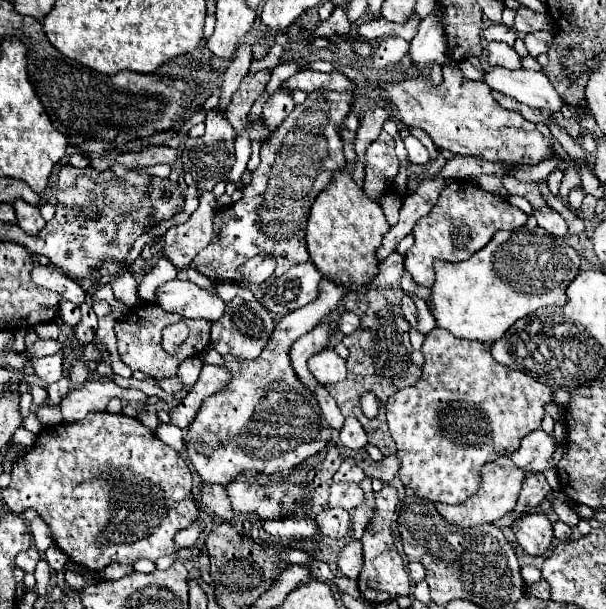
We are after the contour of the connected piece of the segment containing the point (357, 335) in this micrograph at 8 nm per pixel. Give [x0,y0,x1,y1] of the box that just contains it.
[324,253,422,455]

